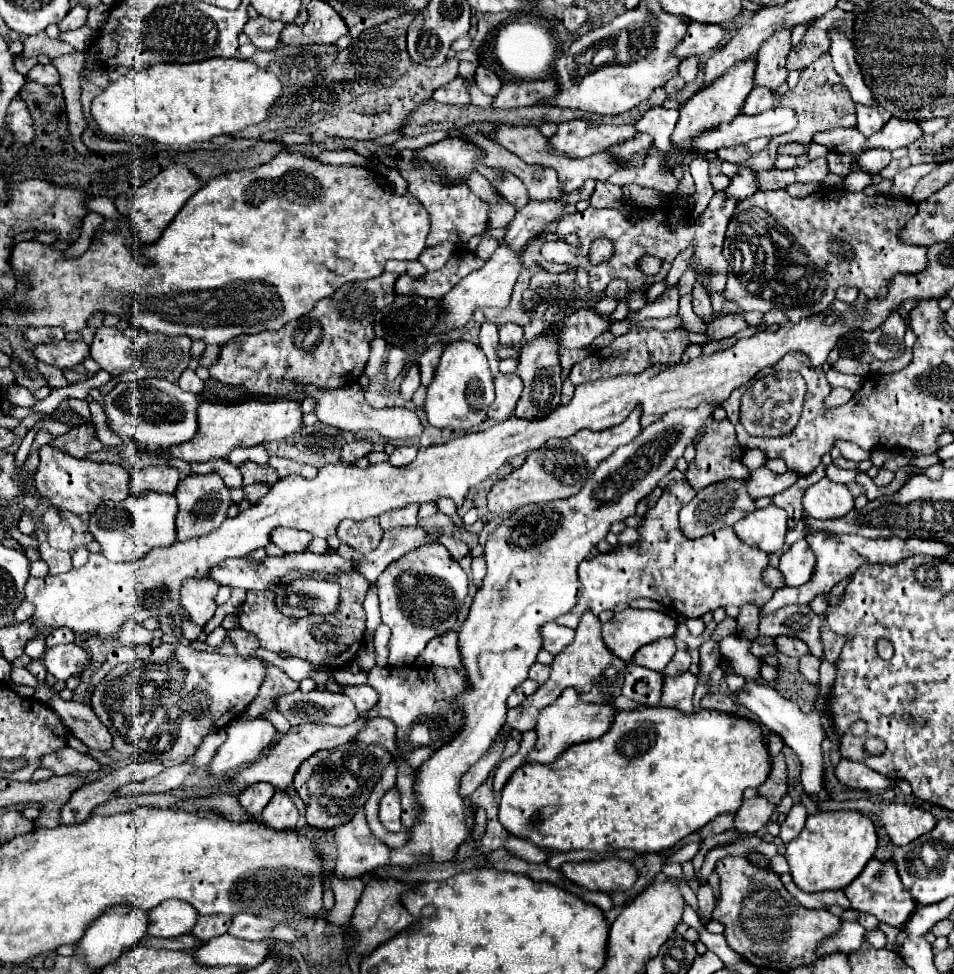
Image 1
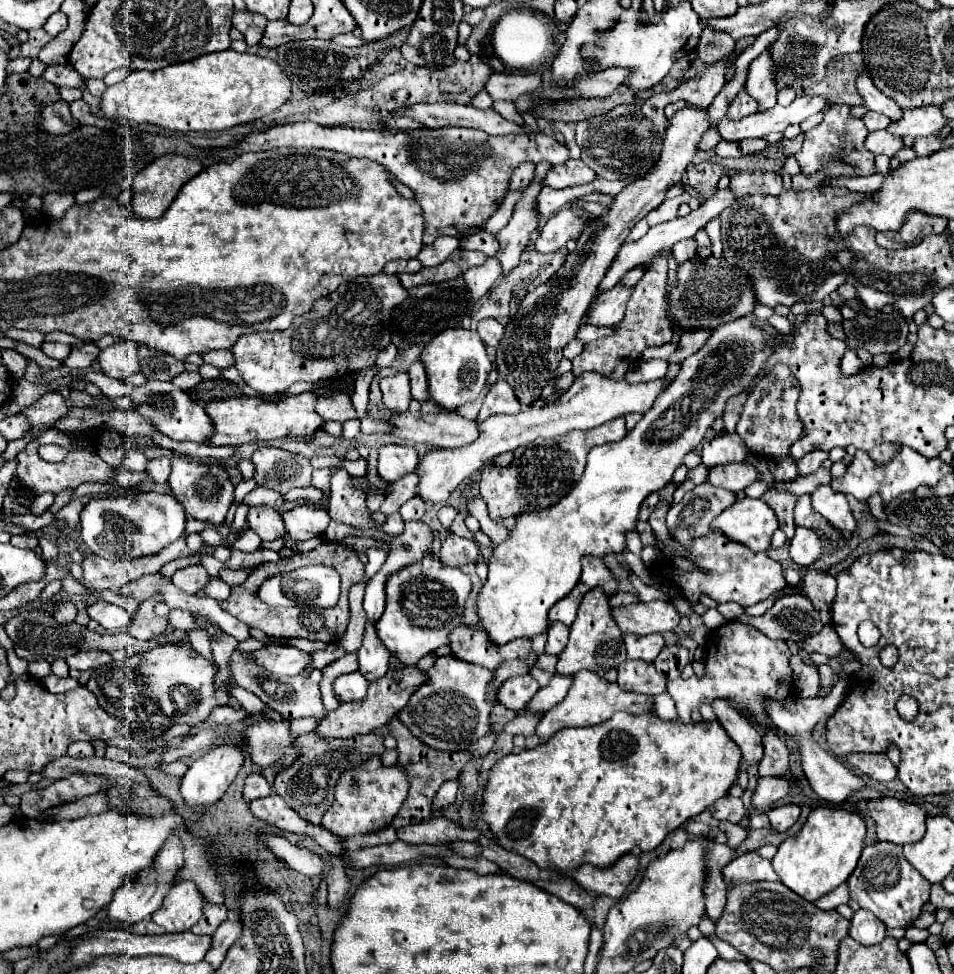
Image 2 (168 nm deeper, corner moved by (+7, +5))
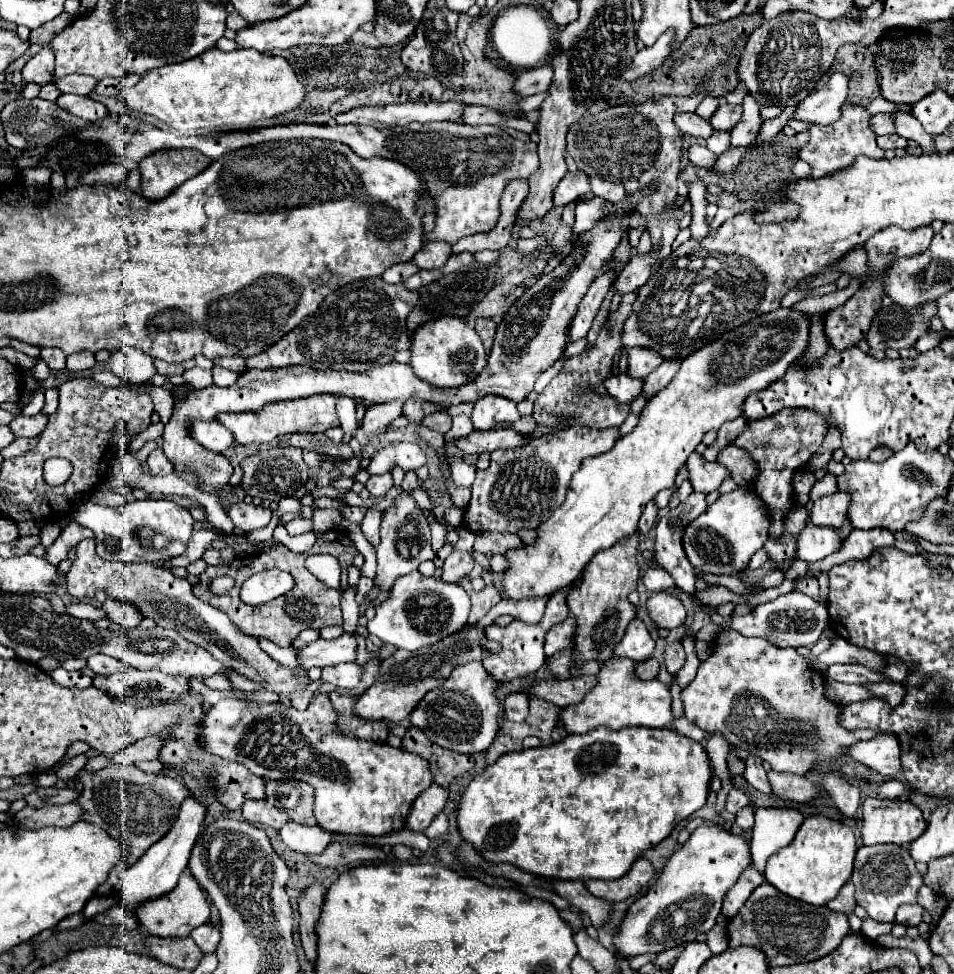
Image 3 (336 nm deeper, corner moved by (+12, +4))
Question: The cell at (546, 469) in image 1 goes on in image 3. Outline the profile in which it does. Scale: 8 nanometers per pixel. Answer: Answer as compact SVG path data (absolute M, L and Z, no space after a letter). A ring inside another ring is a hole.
M570 426L550 436L534 438L524 448L492 452L490 468L478 470L472 484L472 498L462 518L462 526L470 532L512 532L522 528L536 530L564 502L572 474L582 460L608 452L620 438L618 428L594 430L586 426Z

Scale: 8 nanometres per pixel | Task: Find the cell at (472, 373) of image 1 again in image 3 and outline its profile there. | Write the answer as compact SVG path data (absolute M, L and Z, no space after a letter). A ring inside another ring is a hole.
M440 316L440 320L432 320L416 328L410 352L412 352L410 366L414 368L416 376L438 388L462 386L474 380L486 364L486 352L480 336L466 320L458 316Z

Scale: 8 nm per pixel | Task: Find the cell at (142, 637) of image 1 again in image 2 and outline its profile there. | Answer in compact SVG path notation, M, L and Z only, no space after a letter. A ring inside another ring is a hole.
M97 601L89 605L87 613L93 621L97 621L107 631L127 631L135 619L135 613L129 613L127 609L105 601Z

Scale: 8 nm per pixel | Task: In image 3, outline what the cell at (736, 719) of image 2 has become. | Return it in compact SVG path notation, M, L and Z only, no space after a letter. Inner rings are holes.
M748 756L748 758L746 758L744 778L746 778L746 782L748 782L750 786L754 786L756 790L772 796L772 788L770 788L770 784L768 784L766 770L762 768L762 760L760 760L760 758L756 758L756 756Z

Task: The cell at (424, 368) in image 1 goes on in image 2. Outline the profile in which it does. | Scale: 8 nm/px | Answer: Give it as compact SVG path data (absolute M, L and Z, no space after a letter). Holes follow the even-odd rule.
M417 359L409 367L409 379L411 379L411 395L419 401L427 399L427 375L425 375L425 367L421 359Z

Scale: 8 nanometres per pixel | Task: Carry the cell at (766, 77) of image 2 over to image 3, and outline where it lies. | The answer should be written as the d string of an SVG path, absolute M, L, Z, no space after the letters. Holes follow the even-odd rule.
M748 94L744 98L744 114L740 122L730 130L730 146L732 148L748 148L758 132L760 132L760 104Z

